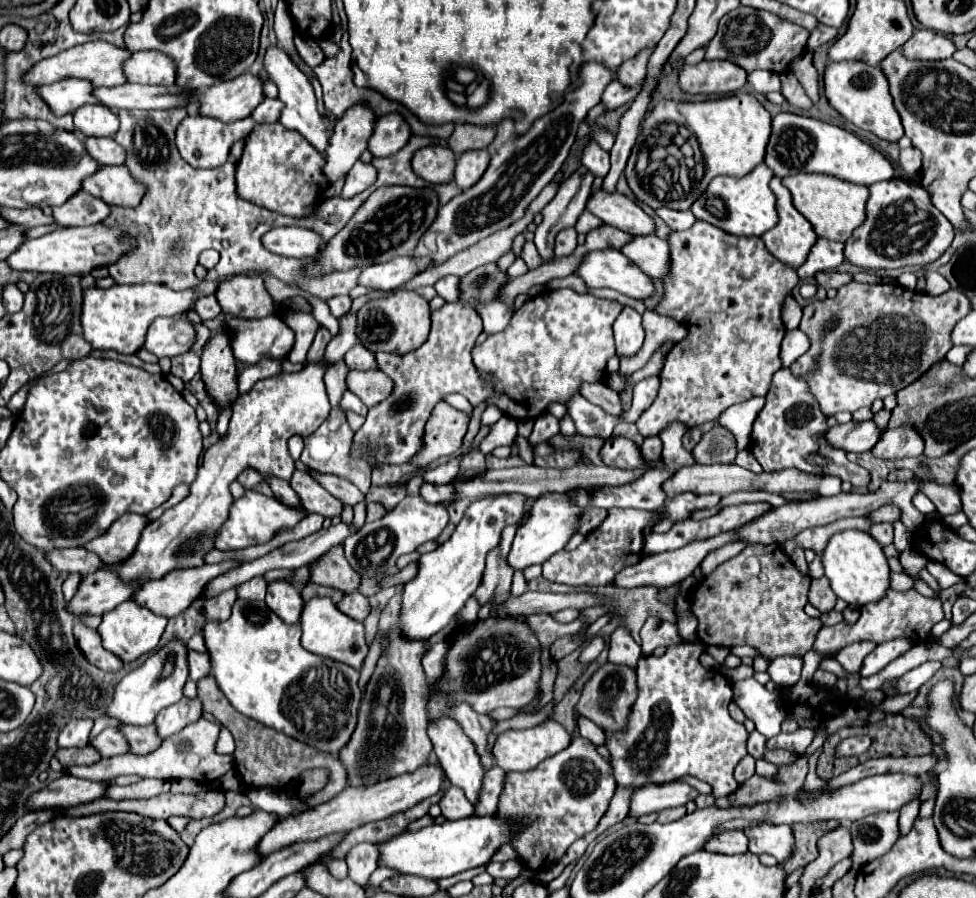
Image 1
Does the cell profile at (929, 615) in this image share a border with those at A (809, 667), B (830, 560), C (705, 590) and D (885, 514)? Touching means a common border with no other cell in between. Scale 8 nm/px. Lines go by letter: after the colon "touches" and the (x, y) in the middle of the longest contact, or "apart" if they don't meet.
A: touches (818, 652)
B: touches (875, 600)
C: touches (815, 637)
D: apart

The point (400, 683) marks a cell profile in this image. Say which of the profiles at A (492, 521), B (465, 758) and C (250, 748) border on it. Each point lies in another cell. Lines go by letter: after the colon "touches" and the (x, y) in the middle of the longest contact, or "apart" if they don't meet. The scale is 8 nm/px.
A: touches (412, 639)
B: touches (429, 738)
C: touches (343, 768)

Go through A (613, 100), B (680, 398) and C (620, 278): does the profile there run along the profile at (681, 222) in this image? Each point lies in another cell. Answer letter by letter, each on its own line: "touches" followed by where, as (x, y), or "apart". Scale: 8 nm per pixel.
A: apart
B: touches (686, 228)
C: apart

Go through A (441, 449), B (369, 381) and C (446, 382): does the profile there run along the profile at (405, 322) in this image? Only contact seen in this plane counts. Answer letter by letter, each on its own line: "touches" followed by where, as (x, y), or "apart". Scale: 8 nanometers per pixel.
A: apart
B: apart
C: touches (413, 349)

